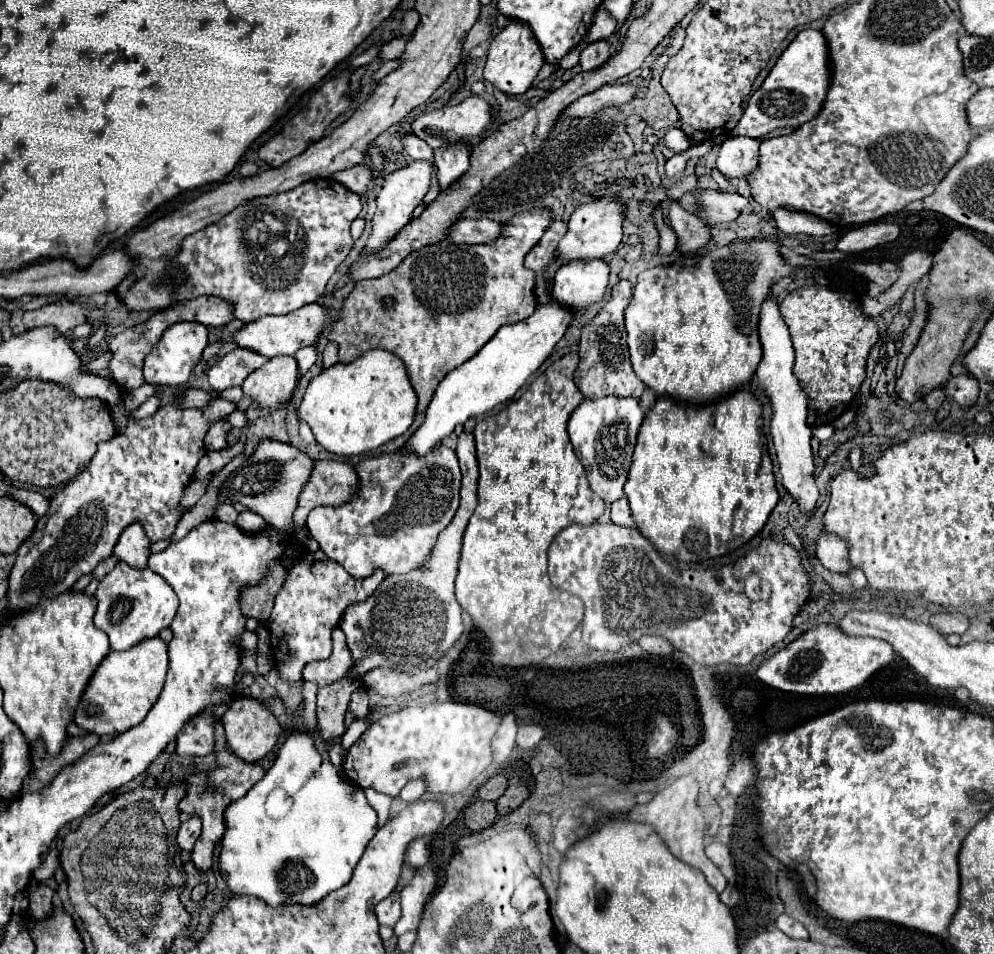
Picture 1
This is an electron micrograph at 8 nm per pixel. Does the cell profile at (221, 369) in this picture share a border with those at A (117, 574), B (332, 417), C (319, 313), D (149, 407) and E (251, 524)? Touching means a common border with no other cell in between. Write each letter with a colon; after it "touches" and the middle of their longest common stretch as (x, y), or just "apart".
A: apart
B: apart
C: touches (254, 351)
D: apart
E: apart

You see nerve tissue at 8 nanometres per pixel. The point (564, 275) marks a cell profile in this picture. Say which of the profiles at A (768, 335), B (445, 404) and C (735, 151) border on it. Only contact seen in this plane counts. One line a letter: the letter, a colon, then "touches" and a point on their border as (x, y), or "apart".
A: apart
B: touches (563, 305)
C: apart

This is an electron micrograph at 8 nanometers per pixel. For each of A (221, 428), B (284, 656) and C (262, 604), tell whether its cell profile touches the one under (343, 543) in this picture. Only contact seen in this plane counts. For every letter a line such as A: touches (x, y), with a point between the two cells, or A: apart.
A: apart
B: touches (349, 573)
C: apart

